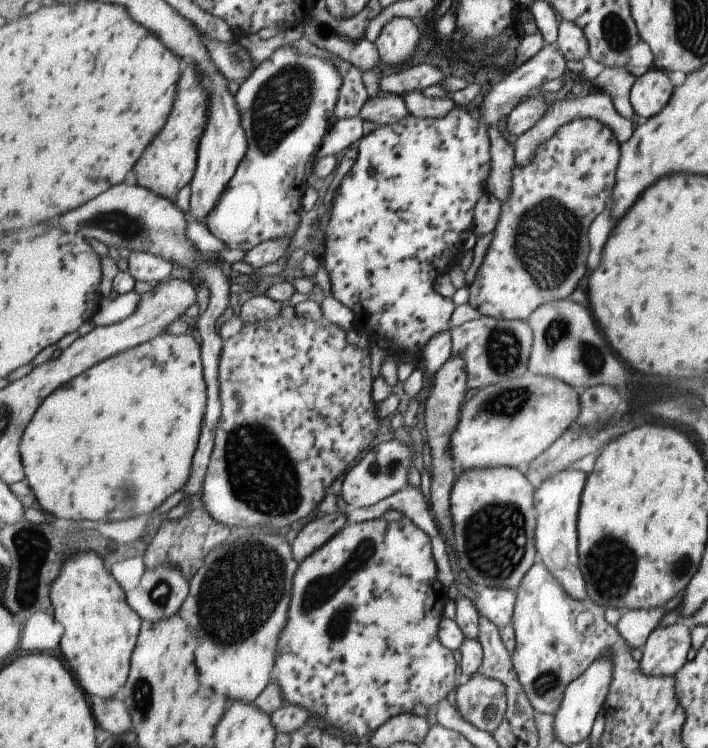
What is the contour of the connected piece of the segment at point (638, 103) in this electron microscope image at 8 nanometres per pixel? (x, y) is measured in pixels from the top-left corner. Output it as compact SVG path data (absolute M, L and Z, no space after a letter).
M649 68L644 75L637 77L630 94L630 99L636 115L651 118L651 116L659 114L659 112L667 106L667 102L671 100L673 90L675 90L675 86L673 86L671 78L663 72L663 69Z

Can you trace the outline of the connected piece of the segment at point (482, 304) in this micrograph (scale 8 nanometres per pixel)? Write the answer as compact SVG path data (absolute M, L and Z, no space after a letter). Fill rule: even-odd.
M575 119L559 129L559 132L550 138L545 144L542 144L537 151L536 157L531 164L517 165L513 167L511 175L511 193L507 203L502 204L502 215L494 232L493 240L483 258L473 283L468 287L469 295L467 302L471 307L475 307L487 317L495 317L498 319L522 320L531 318L540 306L559 300L559 298L567 298L573 294L575 286L579 284L579 280L587 274L587 260L591 254L591 244L587 238L589 226L591 222L605 210L607 206L607 198L611 196L615 182L617 182L617 166L619 166L619 158L621 158L621 144L617 142L615 133L607 125L595 119Z

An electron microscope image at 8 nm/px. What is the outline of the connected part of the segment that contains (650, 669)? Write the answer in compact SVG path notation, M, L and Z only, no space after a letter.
M683 620L653 630L642 651L640 665L646 675L671 677L688 663L691 624Z

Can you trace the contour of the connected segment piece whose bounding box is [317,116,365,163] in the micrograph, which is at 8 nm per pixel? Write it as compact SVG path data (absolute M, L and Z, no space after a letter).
M349 117L337 120L330 131L325 135L317 163L323 157L333 157L334 154L343 152L345 148L355 147L365 134L364 118Z

